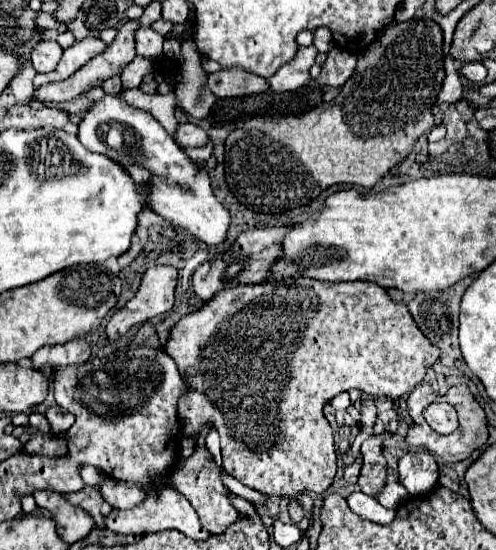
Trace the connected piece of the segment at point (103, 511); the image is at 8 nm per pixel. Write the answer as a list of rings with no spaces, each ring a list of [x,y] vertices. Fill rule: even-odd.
[[[85,486],[81,488],[79,492],[69,492],[69,494],[63,494],[65,500],[69,500],[73,506],[79,506],[83,508],[85,512],[91,514],[91,518],[95,520],[95,526],[97,528],[105,528],[105,518],[107,514],[113,510],[109,504],[105,504],[105,500],[101,498],[101,492],[99,488],[95,486]]]

